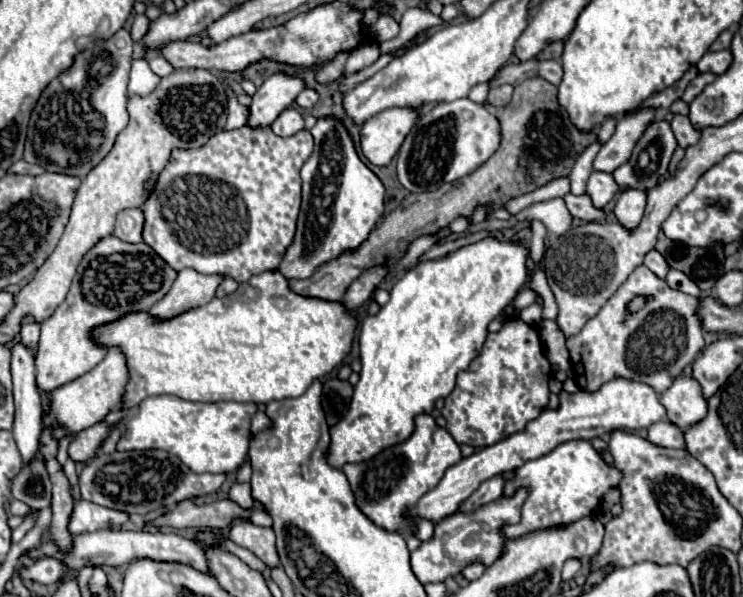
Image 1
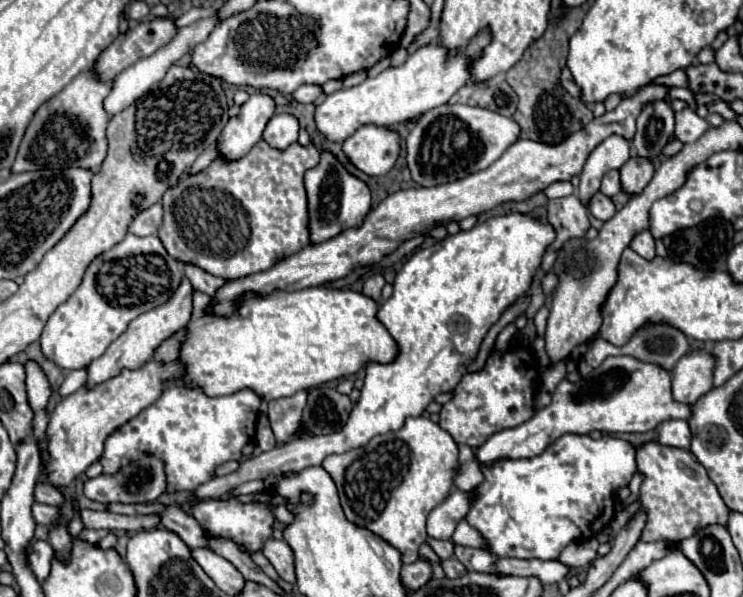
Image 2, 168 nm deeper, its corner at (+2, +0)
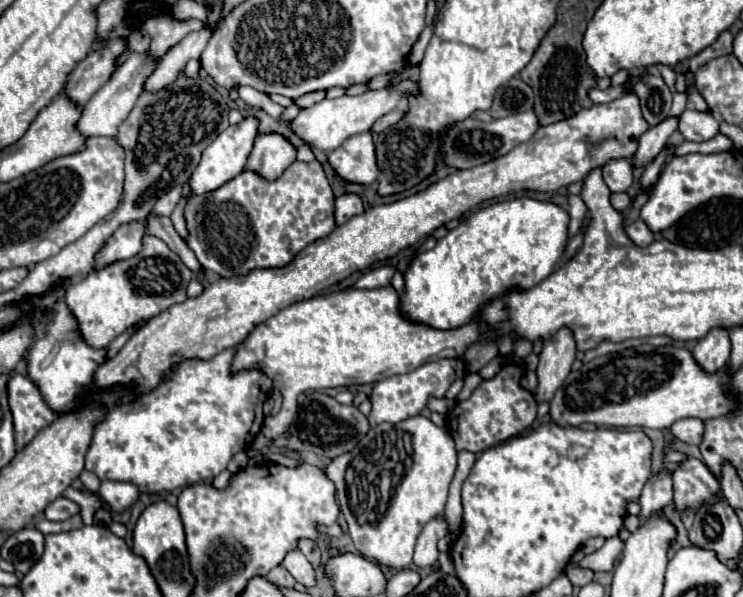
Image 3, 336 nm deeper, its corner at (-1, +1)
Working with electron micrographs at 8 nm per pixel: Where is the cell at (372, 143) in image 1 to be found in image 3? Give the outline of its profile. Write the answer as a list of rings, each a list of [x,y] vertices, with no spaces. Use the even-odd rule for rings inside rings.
[[[359,133],[349,137],[343,145],[329,153],[329,163],[337,175],[351,183],[373,183],[379,177],[379,165],[375,157],[373,135]]]

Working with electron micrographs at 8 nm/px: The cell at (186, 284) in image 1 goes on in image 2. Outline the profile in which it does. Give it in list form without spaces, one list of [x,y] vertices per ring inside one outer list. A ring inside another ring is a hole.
[[[184,278],[182,284],[178,286],[178,290],[174,292],[174,296],[172,296],[166,304],[162,304],[162,306],[150,310],[150,312],[144,312],[144,314],[140,314],[136,320],[132,320],[130,326],[126,328],[126,332],[120,334],[120,336],[108,346],[106,354],[102,354],[102,358],[96,358],[96,360],[88,366],[88,384],[90,384],[90,386],[100,384],[100,382],[104,382],[104,380],[108,380],[108,378],[120,374],[122,368],[130,368],[130,370],[140,368],[140,366],[154,354],[156,346],[158,346],[164,338],[172,336],[176,330],[180,330],[182,326],[188,324],[188,320],[190,320],[190,316],[192,316],[192,292],[194,292],[192,284]]]

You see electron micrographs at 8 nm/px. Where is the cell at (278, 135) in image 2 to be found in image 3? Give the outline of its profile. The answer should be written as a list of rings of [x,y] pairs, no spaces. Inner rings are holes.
[[[261,133],[249,155],[245,169],[261,173],[265,179],[277,179],[293,161],[297,149],[281,133]]]

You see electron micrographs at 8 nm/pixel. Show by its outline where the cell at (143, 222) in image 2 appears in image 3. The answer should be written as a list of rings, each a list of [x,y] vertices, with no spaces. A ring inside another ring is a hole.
[[[181,187],[177,189],[171,189],[169,193],[165,193],[165,197],[159,197],[157,199],[157,205],[153,207],[153,215],[157,217],[169,217],[179,201],[179,195],[181,195]]]

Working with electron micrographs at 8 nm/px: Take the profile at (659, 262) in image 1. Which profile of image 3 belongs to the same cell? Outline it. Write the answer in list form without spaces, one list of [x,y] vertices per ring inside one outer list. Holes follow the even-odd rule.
[[[637,219],[637,221],[635,221],[633,225],[629,225],[625,231],[627,231],[629,239],[631,239],[637,247],[647,247],[647,245],[653,243],[653,233],[649,231],[649,227],[647,227],[641,219]]]

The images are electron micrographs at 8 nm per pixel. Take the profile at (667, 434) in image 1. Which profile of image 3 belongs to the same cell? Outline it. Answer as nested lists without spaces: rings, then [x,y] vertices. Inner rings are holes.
[[[681,419],[671,425],[671,433],[681,443],[699,445],[703,439],[703,421],[701,419]]]

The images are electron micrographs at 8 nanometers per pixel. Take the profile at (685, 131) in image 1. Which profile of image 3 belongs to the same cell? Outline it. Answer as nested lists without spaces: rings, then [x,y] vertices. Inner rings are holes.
[[[685,109],[679,117],[679,131],[687,141],[709,141],[719,133],[719,123],[711,113]]]

